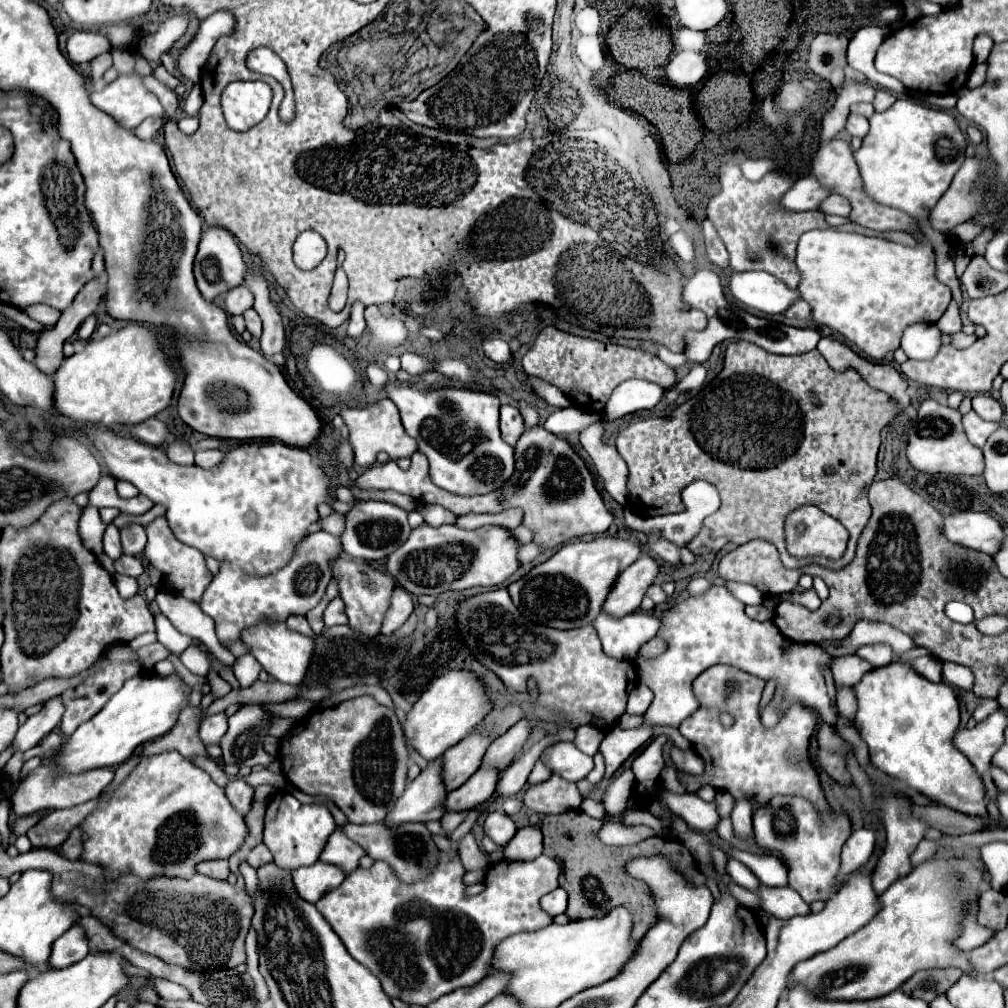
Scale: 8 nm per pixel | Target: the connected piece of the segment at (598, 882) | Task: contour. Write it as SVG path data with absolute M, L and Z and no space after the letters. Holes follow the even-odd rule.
M570 809L560 815L546 815L540 823L540 829L544 833L544 853L562 861L560 885L568 891L566 913L572 919L604 917L614 907L624 905L632 911L634 917L634 939L642 939L644 933L658 919L656 903L650 887L644 881L626 875L626 861L646 855L664 855L672 863L672 867L676 867L682 873L682 877L692 885L706 885L706 875L696 867L692 853L678 839L650 837L634 847L608 847L598 839L598 831L602 829L602 825L604 825L602 821L588 817L580 809ZM558 845L576 845L576 847L558 847Z

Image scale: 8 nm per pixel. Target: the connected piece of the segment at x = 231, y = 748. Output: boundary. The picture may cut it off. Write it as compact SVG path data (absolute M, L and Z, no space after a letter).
M250 703L242 705L230 719L228 731L220 741L224 751L224 763L236 763L238 767L268 767L272 757L264 757L264 737L268 735L272 715L264 705Z

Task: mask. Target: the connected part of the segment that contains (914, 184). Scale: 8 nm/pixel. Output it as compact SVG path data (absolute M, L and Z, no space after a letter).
M898 99L890 109L872 115L870 133L864 137L862 147L854 151L866 193L878 203L900 209L920 221L920 227L936 253L936 277L952 289L952 297L958 303L962 303L962 293L960 281L954 273L954 245L930 227L928 215L964 163L964 149L966 139L950 113L930 109L910 99Z

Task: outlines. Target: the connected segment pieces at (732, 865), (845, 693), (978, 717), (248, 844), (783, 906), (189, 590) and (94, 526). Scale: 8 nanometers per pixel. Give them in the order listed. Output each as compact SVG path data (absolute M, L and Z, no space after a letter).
M728 859L728 863L726 863L726 873L730 875L730 879L732 879L734 883L738 883L738 885L750 889L750 891L754 891L754 889L760 885L760 881L756 879L756 875L752 875L752 871L750 871L746 865L742 865L740 861Z
M838 689L836 691L836 699L838 699L838 709L844 717L852 719L856 713L856 697L852 693L852 689Z
M981 698L980 704L973 713L973 718L976 722L983 721L990 713L993 713L999 707L999 703L996 699Z
M254 801L252 811L246 815L246 825L248 825L248 839L240 845L240 849L230 857L230 865L234 867L234 873L238 873L238 865L246 859L248 851L256 847L256 843L262 843L262 831L264 831L264 811L266 811L268 801Z
M760 885L756 889L756 895L760 897L760 907L778 919L790 919L796 915L808 915L810 913L810 907L790 887L774 889L774 887Z
M156 517L152 523L148 523L146 533L148 533L148 545L144 549L144 555L150 561L150 565L162 573L166 583L170 583L172 591L176 591L178 595L184 593L184 597L192 603L200 603L204 589L212 581L212 573L206 567L204 555L198 549L192 549L192 547L180 543L174 537L174 533L170 531L166 517Z
M86 507L82 517L80 517L80 525L78 525L78 533L82 537L84 547L88 547L94 555L102 553L102 535L104 535L104 523L98 515L96 507Z

